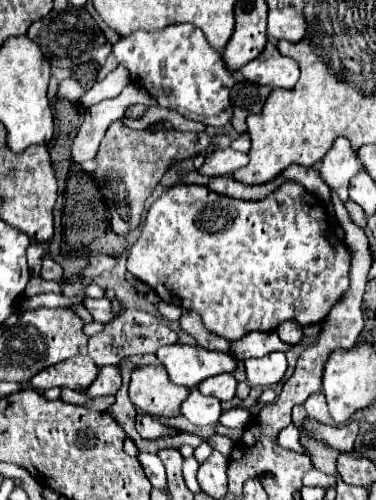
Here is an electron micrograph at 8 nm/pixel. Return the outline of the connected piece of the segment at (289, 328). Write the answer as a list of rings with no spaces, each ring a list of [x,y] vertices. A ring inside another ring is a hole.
[[[283,322],[283,324],[279,324],[277,334],[279,334],[279,338],[283,342],[295,344],[295,342],[299,342],[303,338],[303,328],[297,322]]]

